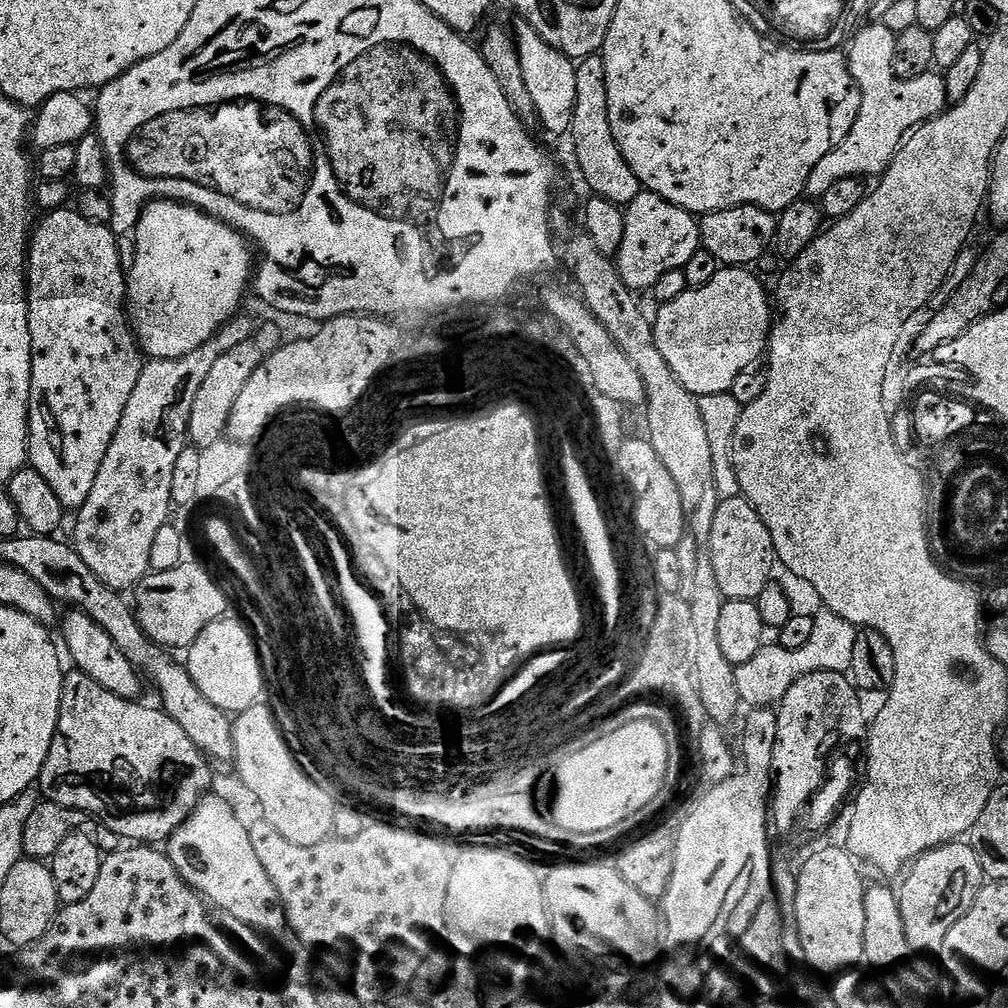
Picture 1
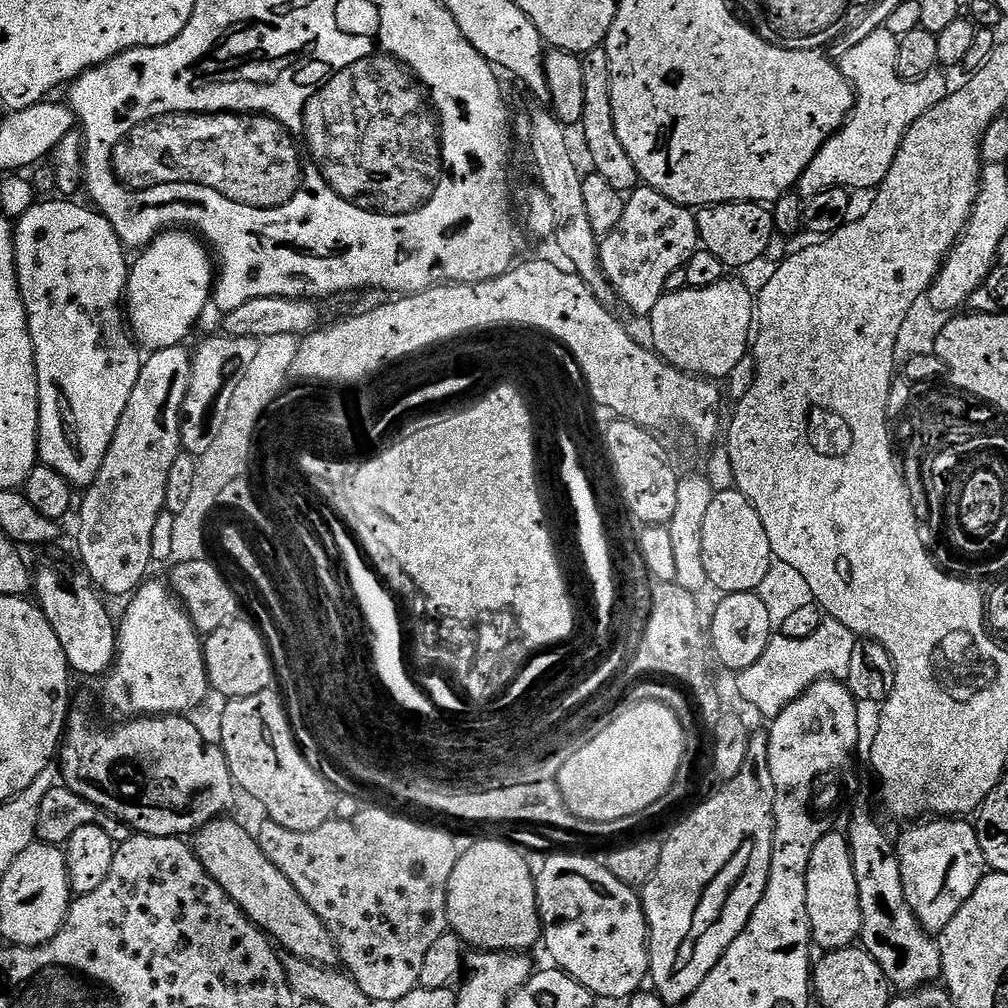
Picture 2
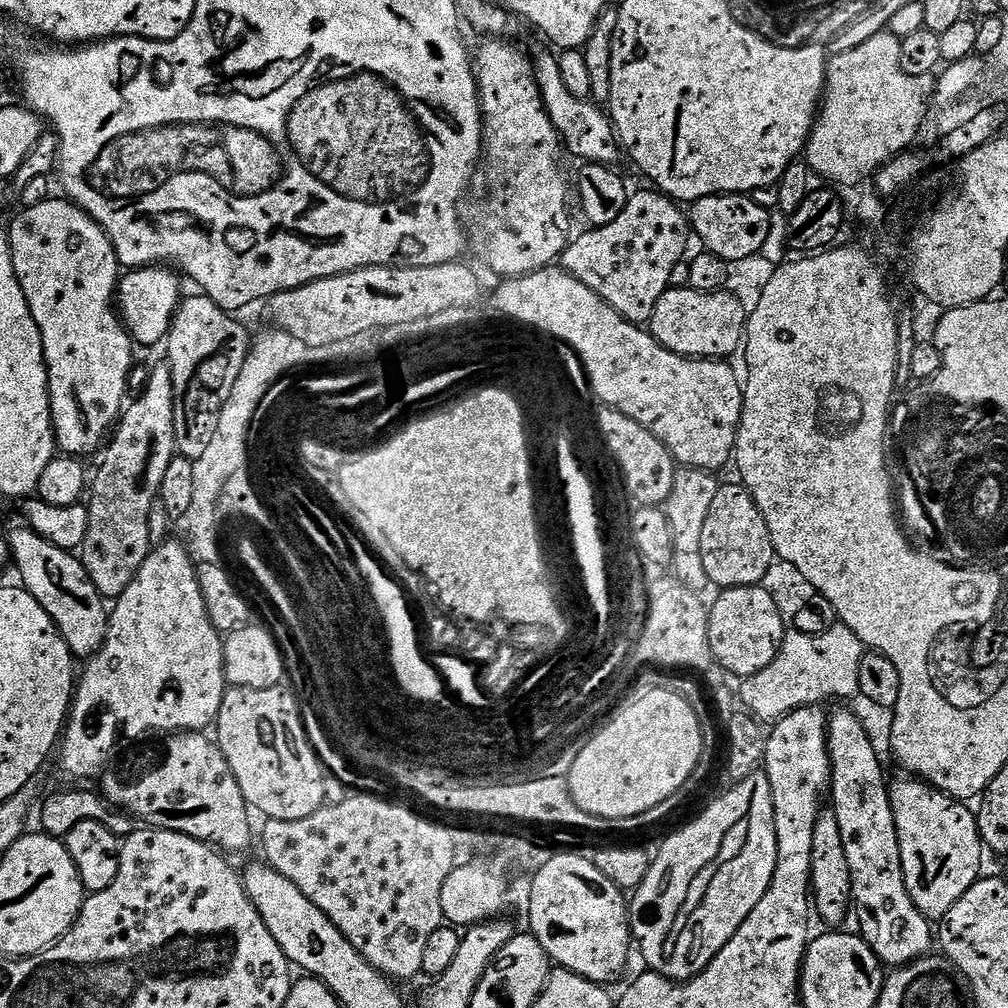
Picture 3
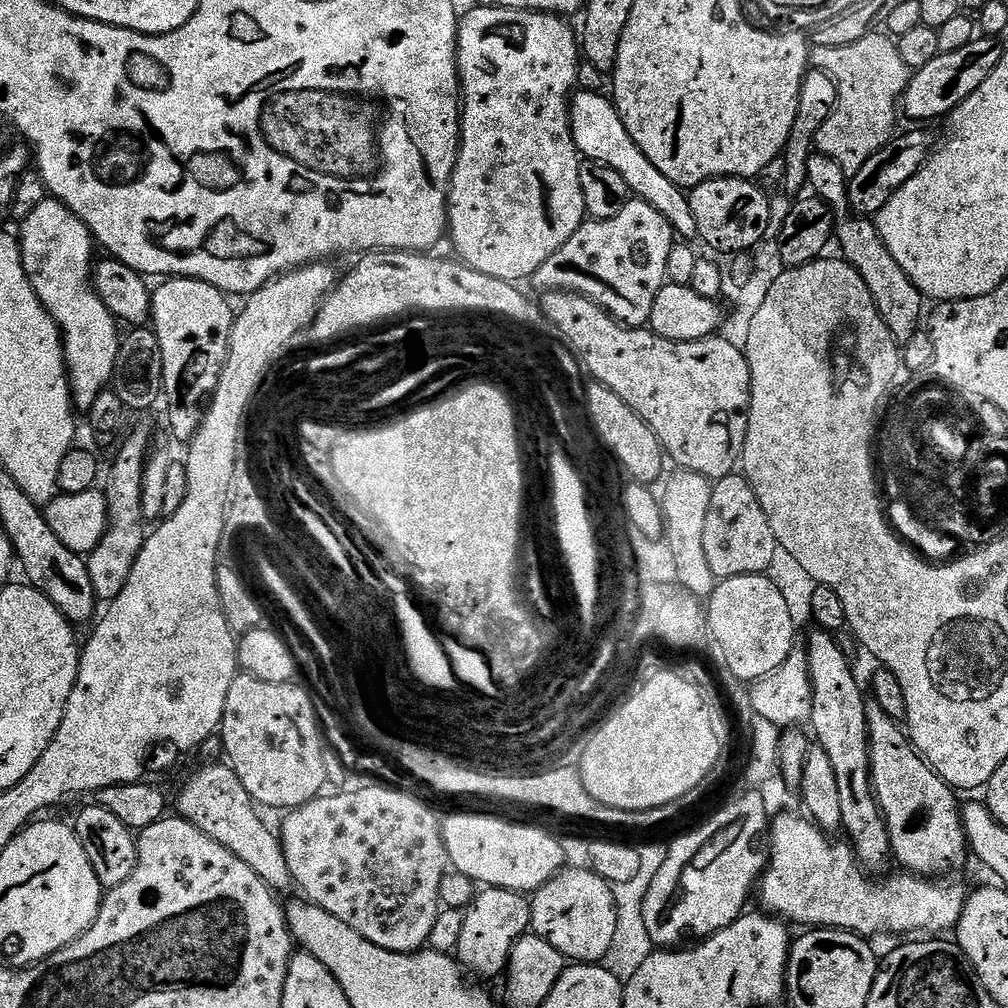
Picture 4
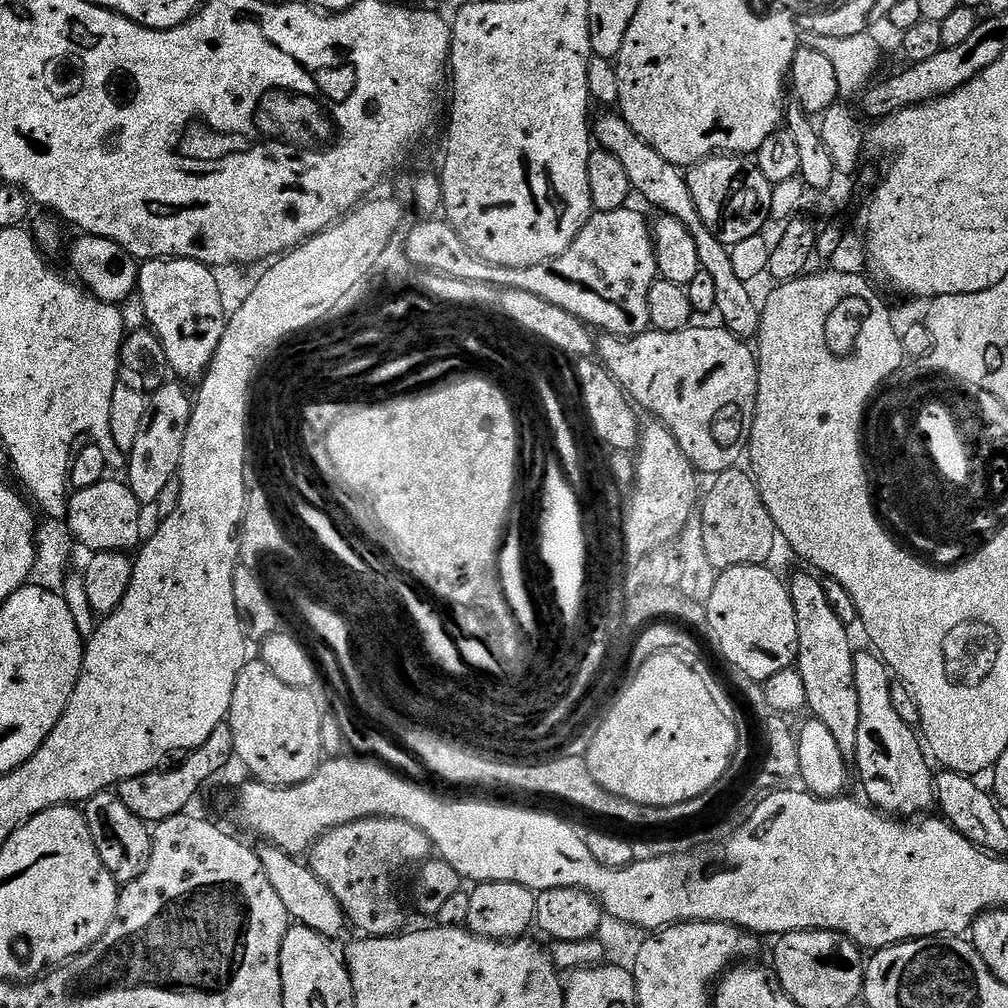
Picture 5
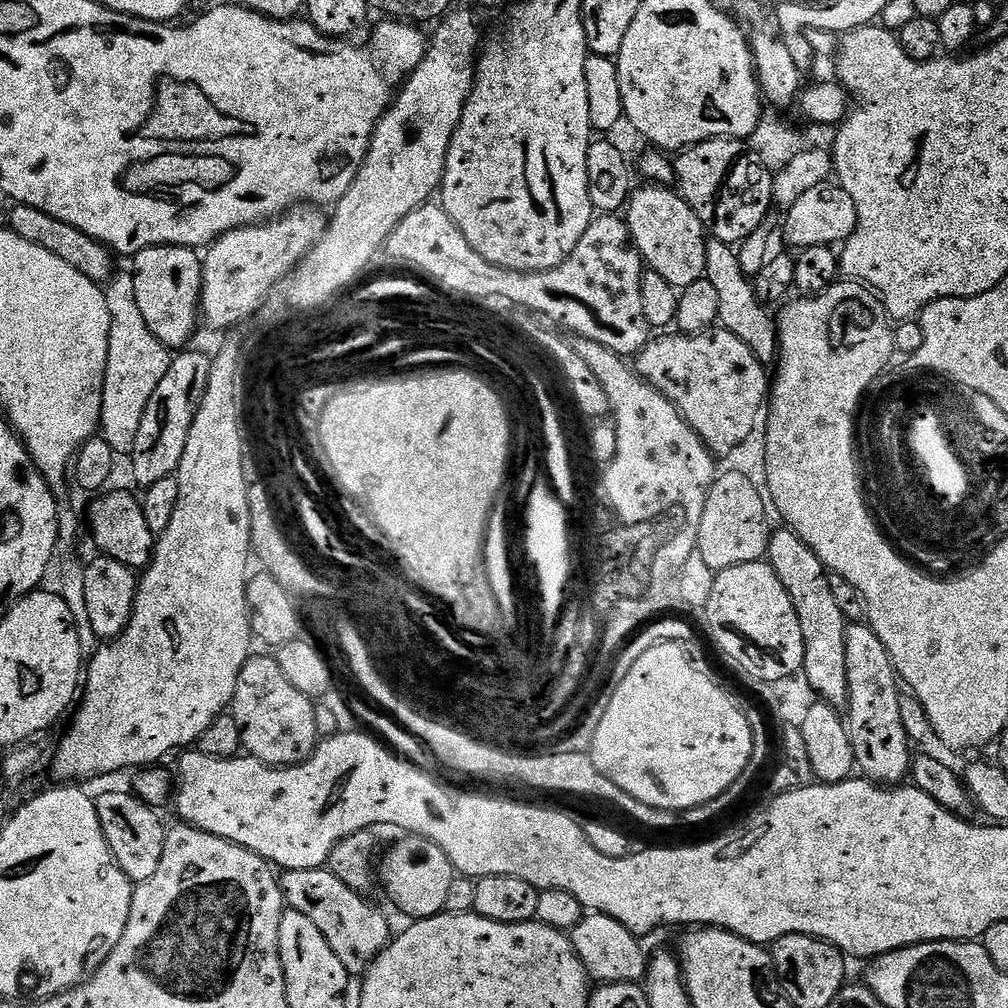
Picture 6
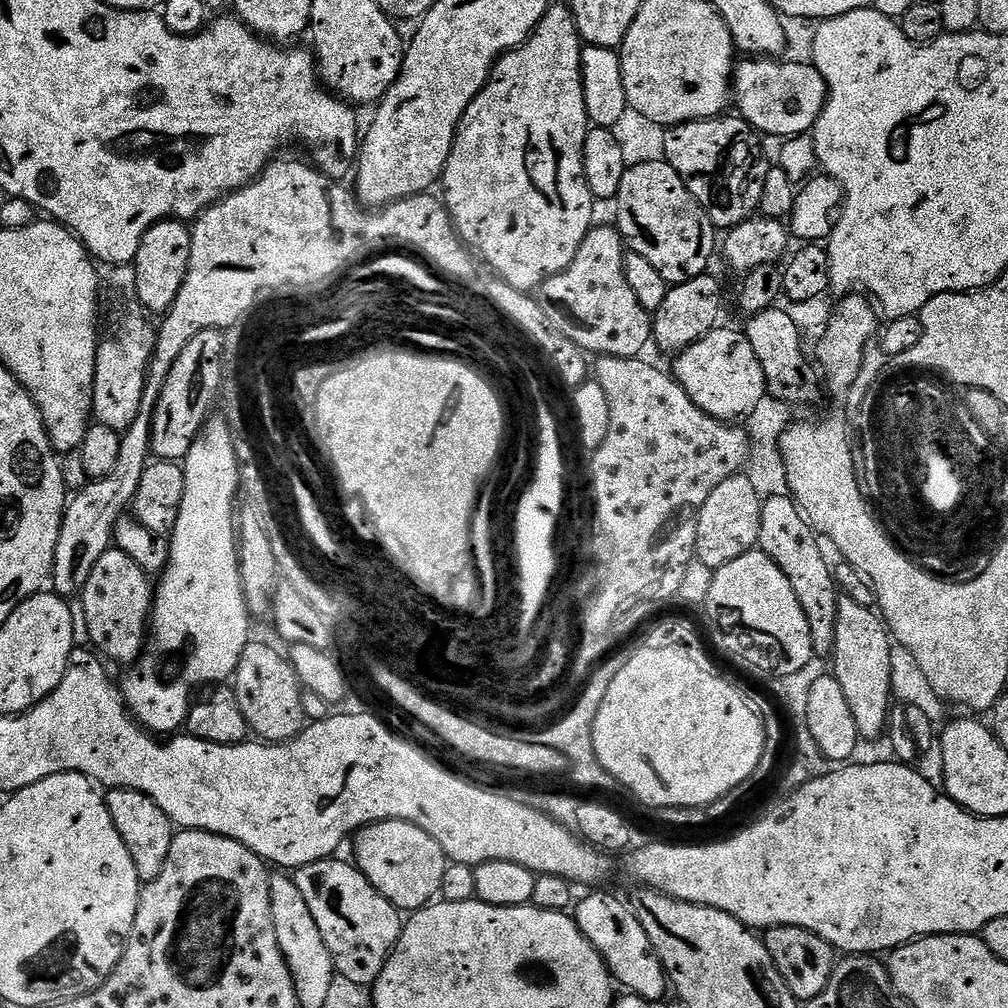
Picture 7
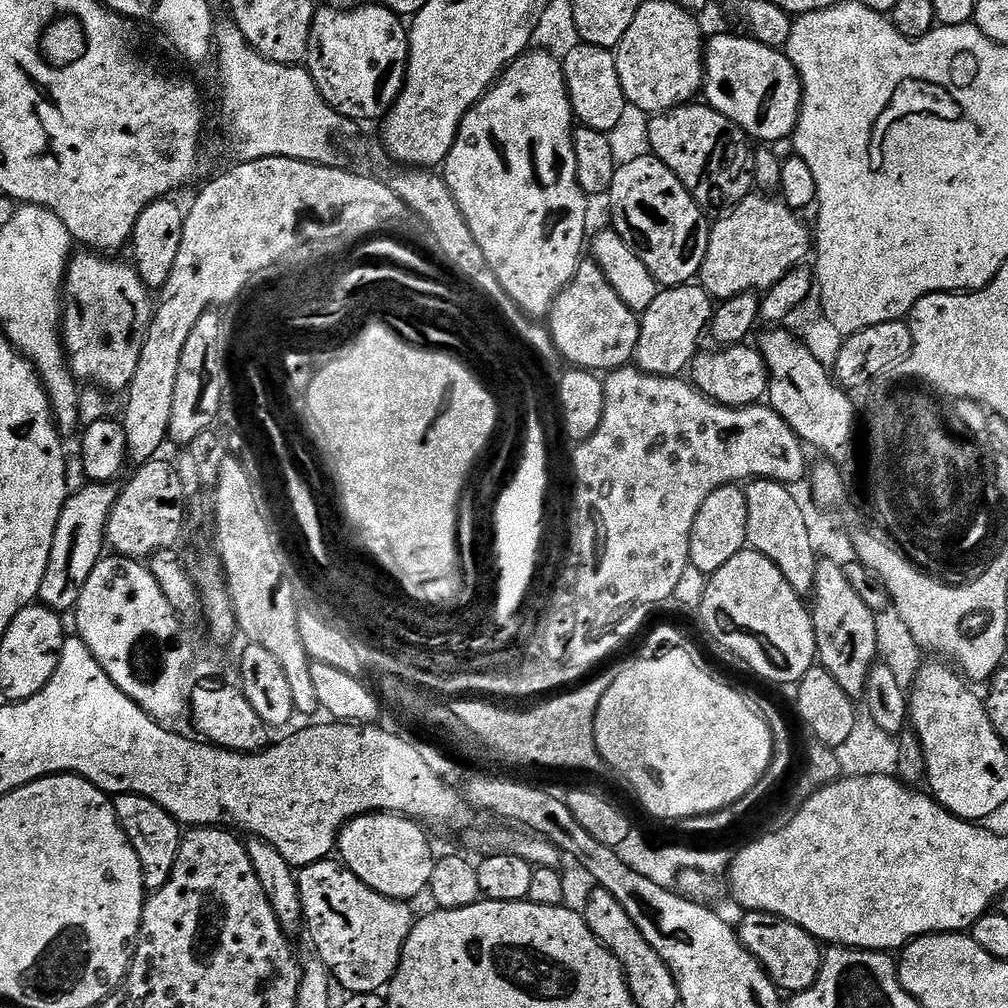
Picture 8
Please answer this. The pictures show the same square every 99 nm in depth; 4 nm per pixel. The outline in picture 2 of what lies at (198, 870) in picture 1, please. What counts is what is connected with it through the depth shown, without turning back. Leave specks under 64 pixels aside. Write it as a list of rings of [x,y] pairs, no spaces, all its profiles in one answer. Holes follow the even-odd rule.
[[[228,819],[212,820],[199,829],[194,836],[194,851],[202,866],[210,874],[210,878],[214,878],[214,882],[222,890],[226,890],[226,894],[231,900],[241,908],[245,916],[261,932],[271,937],[279,947],[281,944],[289,952],[287,954],[289,957],[305,960],[311,964],[335,965],[338,960],[336,944],[333,943],[326,928],[322,926],[318,916],[310,910],[310,906],[306,906],[306,902],[302,902],[302,894],[298,894],[298,890],[294,890],[294,886],[290,886],[290,878],[286,878],[286,874],[282,874],[282,870],[278,870],[278,866],[274,866],[274,862],[270,862],[270,858],[266,858],[266,854],[262,854],[255,835],[251,831],[247,832],[242,825],[235,824],[234,821]]]

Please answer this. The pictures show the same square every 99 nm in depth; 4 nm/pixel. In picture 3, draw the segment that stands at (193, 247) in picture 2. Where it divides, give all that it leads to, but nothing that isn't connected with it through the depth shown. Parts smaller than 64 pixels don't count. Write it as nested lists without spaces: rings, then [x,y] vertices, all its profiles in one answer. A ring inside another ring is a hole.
[[[168,266],[138,268],[125,271],[121,275],[118,285],[118,312],[128,335],[137,345],[156,344],[159,340],[161,343],[167,337],[172,328],[172,317],[182,303],[179,279],[181,277]]]

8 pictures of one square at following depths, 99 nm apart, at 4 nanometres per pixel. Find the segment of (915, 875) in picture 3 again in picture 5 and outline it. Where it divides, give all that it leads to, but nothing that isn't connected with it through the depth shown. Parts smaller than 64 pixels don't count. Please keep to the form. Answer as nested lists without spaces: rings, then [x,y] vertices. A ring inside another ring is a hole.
[[[857,655],[854,660],[854,682],[858,692],[858,734],[854,768],[855,771],[856,768],[860,771],[860,784],[868,795],[867,803],[873,809],[892,818],[916,818],[924,814],[919,812],[933,807],[934,772],[928,769],[929,761],[917,729],[902,722],[902,718],[898,718],[898,710],[894,710],[894,680],[888,665],[879,655],[871,655]]]

